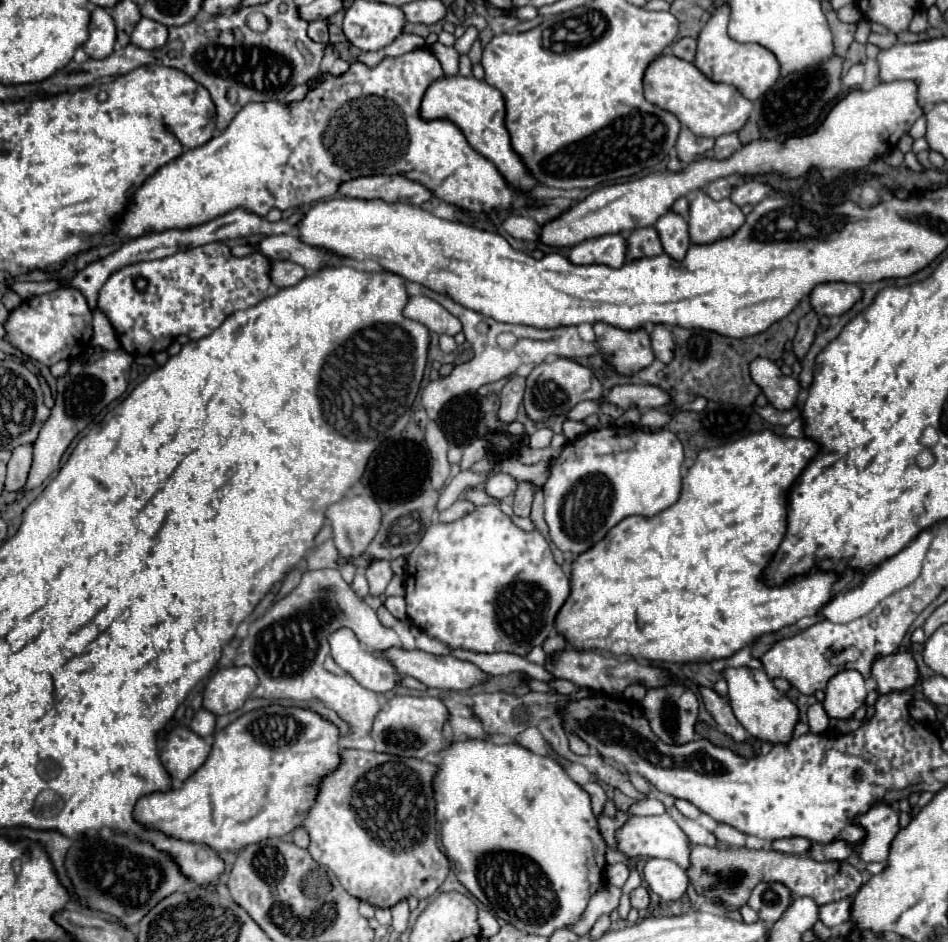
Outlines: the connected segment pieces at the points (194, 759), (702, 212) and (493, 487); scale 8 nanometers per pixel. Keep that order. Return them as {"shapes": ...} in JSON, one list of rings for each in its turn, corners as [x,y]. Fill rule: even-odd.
{"shapes":[[[[177,726],[167,734],[161,750],[161,764],[175,782],[191,776],[209,756],[211,746],[187,726]]],[[[697,190],[695,198],[689,202],[689,236],[693,244],[709,244],[709,240],[721,240],[725,236],[731,236],[741,228],[745,222],[745,214],[737,204],[731,200],[713,200],[711,196],[705,194],[705,190]]],[[[495,474],[495,476],[491,476],[485,482],[485,492],[495,496],[495,498],[499,498],[499,500],[503,500],[515,488],[517,488],[517,482],[511,476],[507,476],[507,474]]]]}

